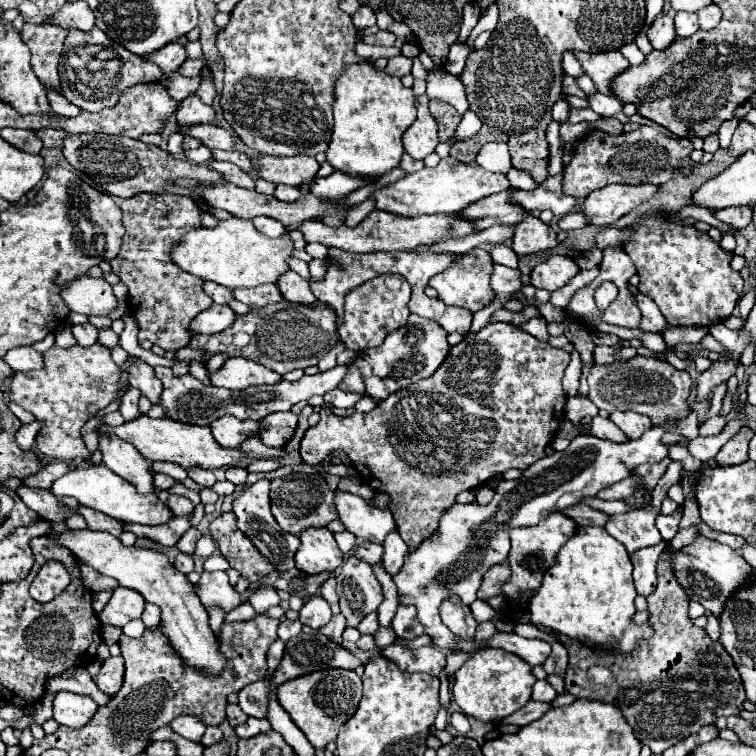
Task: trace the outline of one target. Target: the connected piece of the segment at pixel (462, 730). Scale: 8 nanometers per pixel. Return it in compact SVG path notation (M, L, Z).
M460 712L453 713L449 718L450 724L461 734L466 736L470 731L470 724L466 715Z

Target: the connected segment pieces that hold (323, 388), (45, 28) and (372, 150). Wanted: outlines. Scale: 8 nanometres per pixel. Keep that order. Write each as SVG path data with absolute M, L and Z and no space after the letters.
M156 366L156 376L160 378L164 390L160 394L160 402L158 406L164 408L166 418L184 422L184 424L196 424L196 426L210 426L216 418L222 418L224 414L234 414L236 418L250 418L250 420L262 420L268 414L274 412L288 412L296 402L300 400L308 400L314 394L324 396L328 390L334 390L340 380L346 376L348 366L336 366L328 372L318 372L314 376L302 376L298 382L278 382L272 386L250 386L246 390L226 390L226 388L216 388L216 386L206 386L200 380L196 380L192 374L184 374L184 376L176 376L172 372L172 368L162 368Z
M25 23L20 34L32 52L32 68L42 86L62 92L56 68L62 54L66 30L48 24Z
M370 60L348 66L334 84L334 132L326 158L336 170L342 170L346 174L362 178L378 178L384 172L398 168L400 156L404 154L402 134L410 128L414 120L416 120L414 92L412 88L402 86L400 78L386 74L384 70L376 70Z

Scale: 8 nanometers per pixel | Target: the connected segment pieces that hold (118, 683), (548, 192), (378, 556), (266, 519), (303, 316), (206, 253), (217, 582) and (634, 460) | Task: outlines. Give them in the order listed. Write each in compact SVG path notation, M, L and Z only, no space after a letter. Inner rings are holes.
M122 656L108 658L102 664L100 672L94 676L94 682L104 694L108 694L108 696L118 694L118 690L122 688L122 682L124 682L124 658Z
M562 174L558 176L550 176L542 186L534 188L534 190L514 190L510 194L510 202L524 208L526 212L542 212L542 210L552 210L556 218L568 214L574 210L574 206L578 204L576 198L568 198L562 192L562 186L558 184L558 178L562 178Z
M360 542L354 546L352 554L358 558L358 560L364 560L368 564L376 564L382 560L382 554L384 554L384 548L382 546L376 546L374 542Z
M258 480L248 490L244 490L234 500L232 506L234 506L234 514L238 518L240 532L244 532L244 536L252 540L256 550L260 550L260 554L274 566L276 572L286 572L286 570L294 568L294 554L300 546L300 538L284 532L278 526L278 522L274 520L274 516L270 512L270 496L268 494L270 494L270 480Z
M280 300L280 302L276 302L276 304L268 304L268 306L264 306L264 308L254 308L254 310L252 310L252 314L244 314L244 316L236 316L236 322L232 324L232 328L230 328L228 332L218 332L218 334L210 334L210 336L204 336L204 334L200 334L200 338L192 338L192 342L190 342L190 346L192 346L192 348L206 348L206 350L208 350L208 356L214 356L214 354L218 354L218 352L226 352L228 356L242 356L242 358L248 358L248 360L254 360L254 362L258 362L258 364L262 364L262 366L266 366L266 368L270 368L270 370L274 370L274 372L278 372L278 374L286 374L286 372L290 372L290 370L294 370L294 368L302 368L302 370L304 370L304 368L308 368L308 366L314 366L314 364L318 364L318 360L320 360L322 356L326 356L326 354L328 354L328 352L330 352L330 350L332 350L332 348L334 348L334 346L336 346L338 342L340 342L340 340L338 340L338 332L336 332L336 312L334 312L334 310L332 310L332 308L328 306L328 304L322 304L322 302L316 302L316 306L306 306L306 304L296 304L296 302L288 302L288 300ZM236 332L244 332L244 334L248 334L248 336L252 338L252 340L250 340L250 346L248 346L248 348L244 348L244 350L242 350L242 348L240 348L240 346L238 346L238 344L234 342L234 336L232 336L232 334L236 334Z
M242 218L220 220L216 228L192 230L184 234L184 238L180 238L180 242L176 242L176 246L172 246L170 252L172 262L176 262L180 270L228 288L258 286L264 282L274 284L276 278L288 270L286 258L290 256L292 256L290 236L268 238L260 234L250 220Z
M206 570L200 574L200 580L194 586L194 592L204 606L222 606L226 612L236 608L240 602L247 601L254 591L247 589L238 593L228 582L226 572L206 572Z
M668 422L664 426L656 426L650 428L640 440L630 440L626 444L616 444L610 440L600 440L596 436L590 434L580 434L576 436L570 446L564 452L554 452L552 456L542 458L540 462L536 462L534 466L526 468L522 472L522 478L516 480L502 480L498 482L498 488L494 490L494 500L488 506L480 506L480 504L454 504L440 520L440 528L434 532L434 536L430 540L424 540L420 548L416 548L414 552L410 552L406 556L406 564L404 570L400 570L400 574L394 578L398 592L400 592L400 602L402 604L414 604L418 608L418 618L424 626L426 636L430 636L432 644L442 648L442 650L458 650L458 652L474 652L478 648L502 648L506 652L518 654L520 658L524 658L530 666L542 666L546 662L546 658L550 656L550 644L544 640L528 640L522 638L518 634L502 634L496 632L492 638L478 642L475 638L458 638L456 634L452 634L442 622L440 622L440 614L438 614L438 606L440 606L440 598L446 598L448 594L458 594L461 601L470 606L477 599L478 588L482 582L482 576L498 562L506 562L508 558L508 550L510 550L510 538L508 538L508 530L512 528L524 528L524 526L534 526L538 520L546 518L548 514L552 514L554 510L562 510L574 504L580 504L582 498L586 496L596 496L602 488L608 488L624 478L630 476L630 472L644 464L644 462L660 462L662 458L668 456L668 446L660 442L660 438L668 432L668 426L676 424L676 422Z

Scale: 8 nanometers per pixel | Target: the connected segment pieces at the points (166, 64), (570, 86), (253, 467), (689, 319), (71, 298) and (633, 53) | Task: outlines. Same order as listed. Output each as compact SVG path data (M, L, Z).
M180 44L164 46L164 50L158 50L156 54L148 56L148 60L156 62L156 64L164 70L164 74L176 72L176 70L182 66L182 62L184 62L186 58L188 58L188 56L186 56L186 48L180 46Z
M564 74L562 81L562 91L566 95L574 95L584 98L586 94L577 86L575 79L567 74Z
M254 459L248 469L247 472L250 473L266 473L271 472L280 467L280 463L274 459Z
M650 212L640 216L632 226L634 234L622 244L622 250L632 258L636 272L640 276L640 294L646 294L652 298L662 316L674 324L674 326L712 326L726 320L736 302L742 296L742 278L738 272L730 268L730 252L724 252L720 244L712 242L706 232L696 230L694 226L684 226L682 222L668 220L668 214L664 212Z
M88 274L64 284L60 296L72 312L86 316L108 316L116 308L112 286L104 278L92 278Z
M632 42L632 44L626 44L622 50L620 50L622 54L624 54L624 58L630 62L630 64L638 64L638 62L642 62L646 56L638 50L638 46Z

